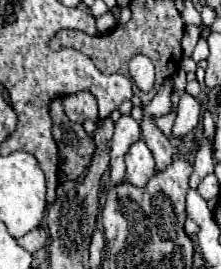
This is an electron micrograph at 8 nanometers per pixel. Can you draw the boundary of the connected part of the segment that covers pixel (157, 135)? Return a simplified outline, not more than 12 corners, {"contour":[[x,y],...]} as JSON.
{"contour":[[144,117],[142,139],[164,171],[172,163],[172,145],[156,127]]}

